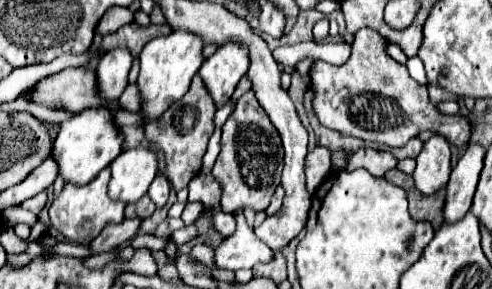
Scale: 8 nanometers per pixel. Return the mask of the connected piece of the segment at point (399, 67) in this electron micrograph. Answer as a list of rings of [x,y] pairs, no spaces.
[[[361,28],[355,34],[355,40],[351,44],[351,56],[343,66],[331,66],[327,62],[317,60],[313,64],[311,70],[311,88],[315,92],[315,100],[313,100],[313,108],[317,118],[321,120],[323,126],[337,130],[345,136],[353,136],[353,138],[361,138],[361,140],[369,140],[369,142],[379,142],[385,146],[405,146],[409,138],[417,136],[417,132],[437,132],[443,134],[455,148],[463,148],[469,142],[471,136],[471,124],[467,118],[463,118],[461,114],[453,114],[453,116],[445,116],[441,112],[435,110],[435,106],[429,102],[427,96],[427,86],[417,84],[405,64],[397,64],[393,62],[387,54],[385,54],[385,40],[373,32],[371,28]]]

